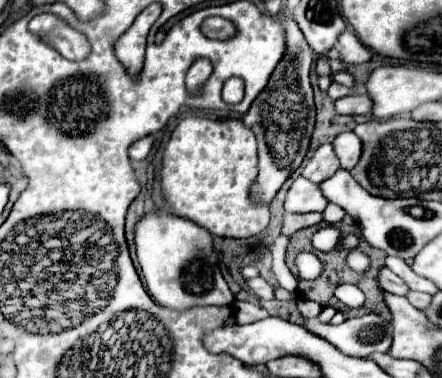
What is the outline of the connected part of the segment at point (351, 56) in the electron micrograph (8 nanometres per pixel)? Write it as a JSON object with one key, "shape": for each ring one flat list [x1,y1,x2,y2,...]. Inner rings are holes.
{"shape":[[343,31,339,35,339,39,337,39,337,51,339,51,339,59,343,63,347,63,347,65,365,63,365,61,371,59,371,51,351,31]]}

